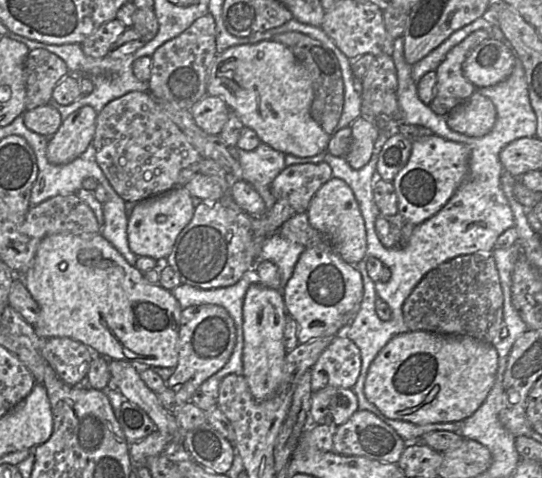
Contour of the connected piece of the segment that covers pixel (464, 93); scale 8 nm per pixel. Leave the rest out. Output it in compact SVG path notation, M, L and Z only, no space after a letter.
M486 30L472 32L447 53L436 69L438 81L428 106L437 115L447 116L476 91L477 88L464 76L463 63L470 52L488 38Z

